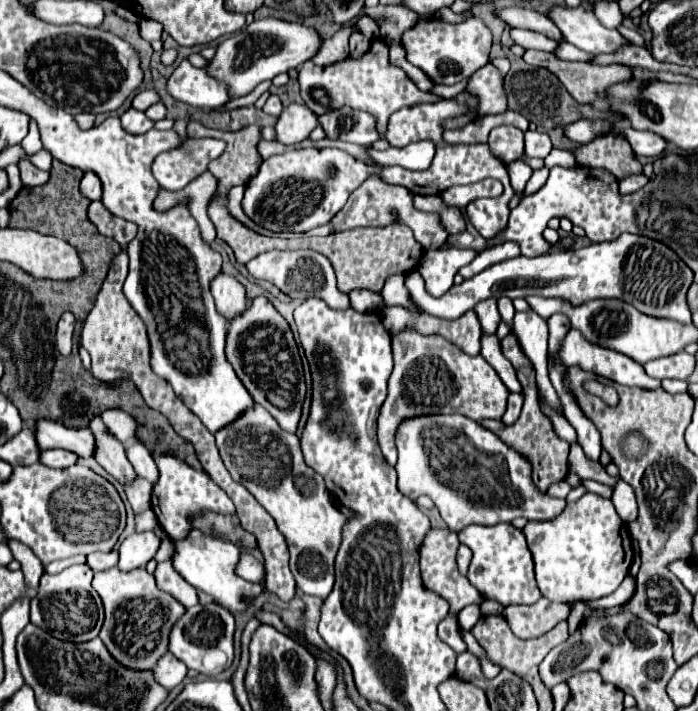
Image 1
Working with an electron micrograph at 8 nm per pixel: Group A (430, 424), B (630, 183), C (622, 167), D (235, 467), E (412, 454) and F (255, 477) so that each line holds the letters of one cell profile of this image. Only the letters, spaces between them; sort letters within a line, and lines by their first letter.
A E
B
C
D F

